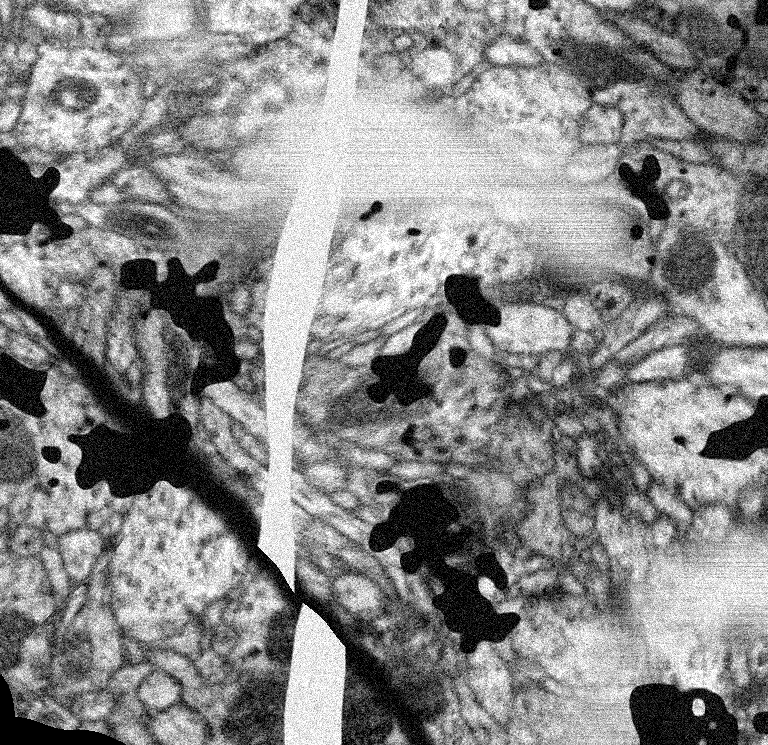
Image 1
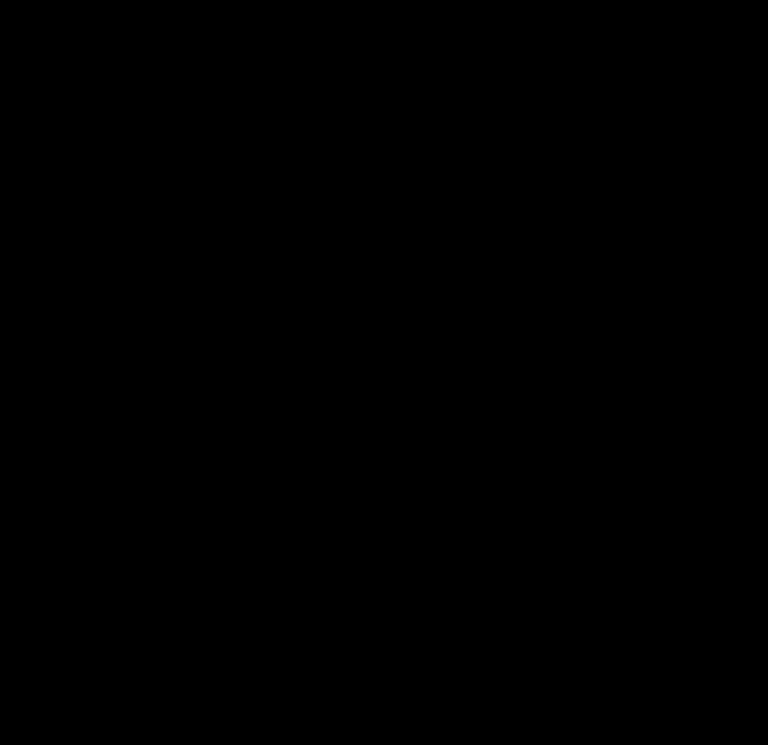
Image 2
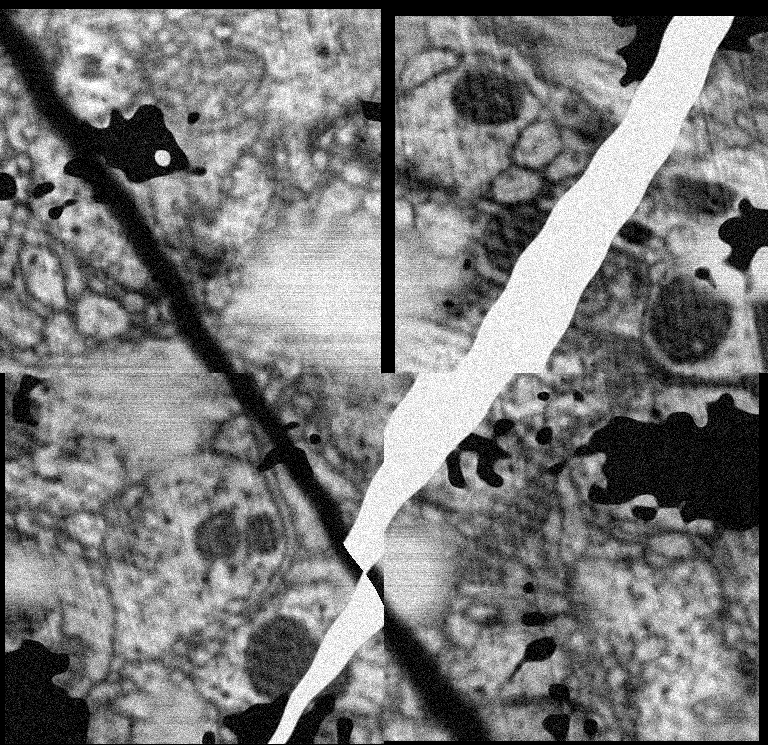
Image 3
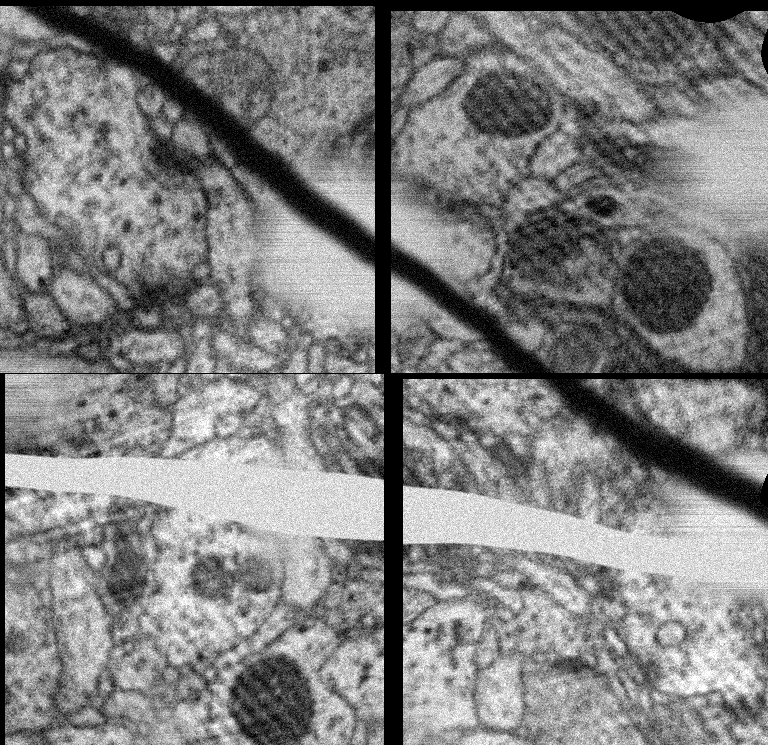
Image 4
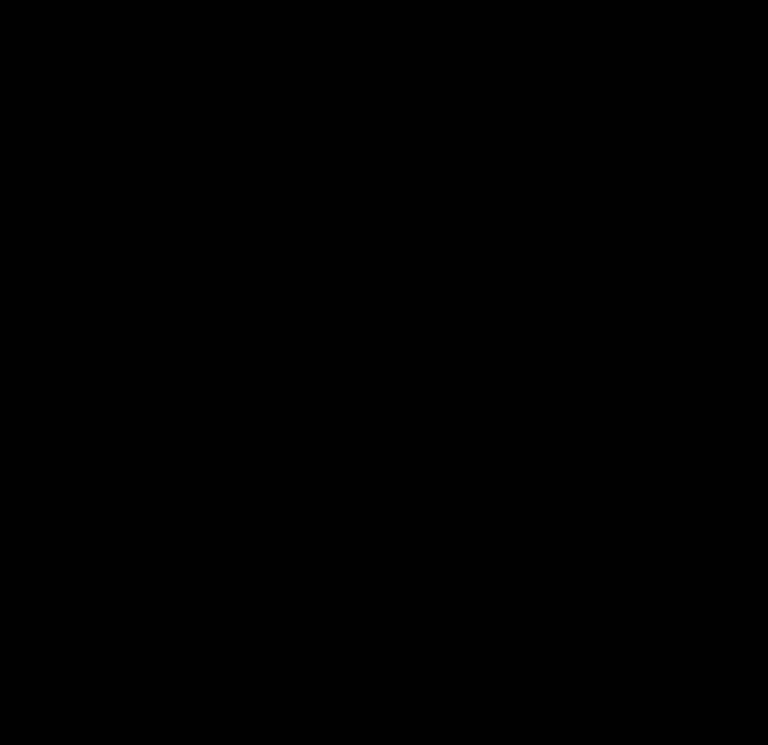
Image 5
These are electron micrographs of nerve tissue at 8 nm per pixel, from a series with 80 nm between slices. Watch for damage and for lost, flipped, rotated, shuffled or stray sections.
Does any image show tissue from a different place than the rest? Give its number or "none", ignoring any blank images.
none

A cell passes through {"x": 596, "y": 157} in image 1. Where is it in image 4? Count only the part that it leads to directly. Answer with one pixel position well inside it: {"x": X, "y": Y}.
{"x": 533, "y": 194}

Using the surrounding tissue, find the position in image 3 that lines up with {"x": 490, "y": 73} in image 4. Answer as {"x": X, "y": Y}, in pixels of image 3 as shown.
{"x": 467, "y": 66}

